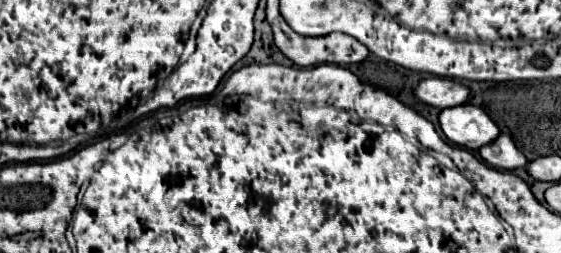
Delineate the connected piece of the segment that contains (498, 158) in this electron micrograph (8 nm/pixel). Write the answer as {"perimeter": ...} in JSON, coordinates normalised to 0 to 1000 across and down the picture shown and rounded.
{"perimeter":[[[889,530],[879,561],[854,585],[854,617],[882,664],[897,672],[918,672],[932,664],[939,648],[939,625],[922,593],[914,553],[904,530]]]}

